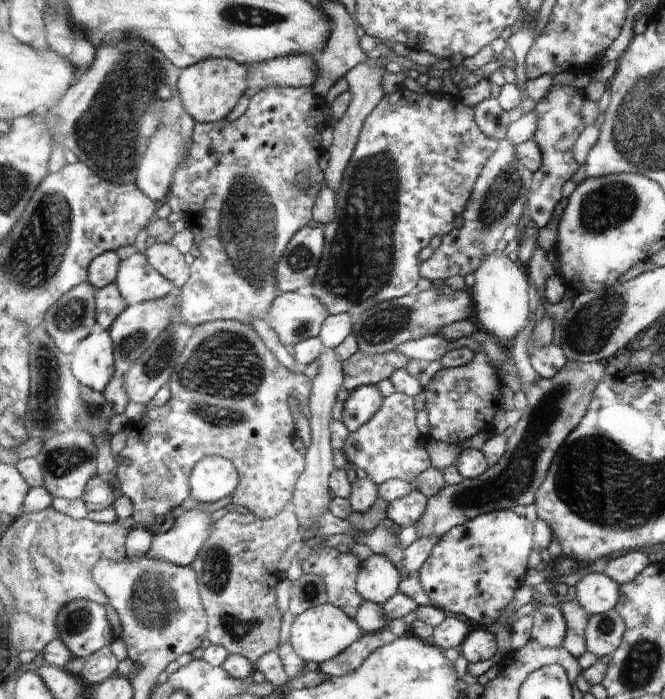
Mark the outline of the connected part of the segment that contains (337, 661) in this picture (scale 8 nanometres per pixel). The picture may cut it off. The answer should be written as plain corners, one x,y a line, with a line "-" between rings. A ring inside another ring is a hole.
388,628
372,634
364,633
354,644
343,650
338,657
330,658
321,664
321,671
329,677
341,677
358,670
362,662
380,646
386,646
397,636
394,636

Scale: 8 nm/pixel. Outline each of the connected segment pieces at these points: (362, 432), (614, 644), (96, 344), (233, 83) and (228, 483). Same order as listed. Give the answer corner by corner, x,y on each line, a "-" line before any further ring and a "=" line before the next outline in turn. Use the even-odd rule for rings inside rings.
395,391
383,398
378,412
355,430
348,433
342,450
348,460
348,467
362,468
374,484
382,484
388,479
414,482
419,474
432,467
425,444
430,436
422,436
415,423
417,410
414,399
407,394
=
615,609
591,615
586,628
587,651
597,658
612,654
622,644
626,624
=
99,328
90,337
85,338
76,352
72,354
74,374
82,382
84,387
92,387
102,393
106,392
108,385
116,376
115,339
111,331
=
210,58
182,69
178,90
185,111
198,123
224,121
239,104
248,86
248,68
244,63
227,58
=
218,455
204,457
192,469
192,495
198,502
216,502
233,496
238,488
239,474
235,463

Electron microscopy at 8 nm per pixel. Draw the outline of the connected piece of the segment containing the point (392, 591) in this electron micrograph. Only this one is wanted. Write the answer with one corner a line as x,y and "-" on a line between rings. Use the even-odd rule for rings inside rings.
372,555
360,563
356,586
365,601
383,605
398,593
401,575
389,558

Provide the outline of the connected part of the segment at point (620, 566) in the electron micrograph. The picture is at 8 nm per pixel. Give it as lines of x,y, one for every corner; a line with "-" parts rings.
631,550
613,556
602,572
618,584
628,584
634,581
649,564
649,555
646,551

